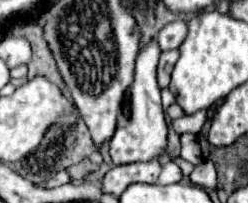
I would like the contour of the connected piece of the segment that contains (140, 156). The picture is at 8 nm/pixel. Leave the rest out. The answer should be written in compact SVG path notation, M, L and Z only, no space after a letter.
M153 42L141 50L137 56L137 68L135 68L135 82L131 86L131 116L127 124L119 126L115 130L115 136L111 138L109 144L109 156L113 164L123 166L123 164L135 164L135 162L147 162L147 160L159 160L161 156L167 154L167 120L165 120L165 110L161 106L161 90L157 86L155 78L155 68L159 60L159 46Z

